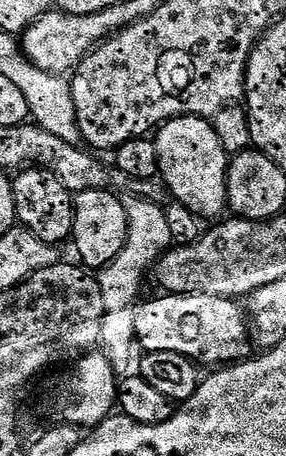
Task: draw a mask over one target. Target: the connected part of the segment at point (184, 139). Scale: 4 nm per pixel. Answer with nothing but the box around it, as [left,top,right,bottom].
[153,117,229,218]

